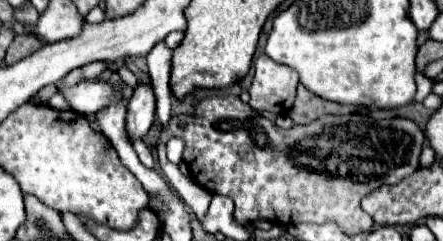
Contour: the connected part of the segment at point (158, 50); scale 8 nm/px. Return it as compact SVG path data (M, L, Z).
M165 42L153 46L147 56L151 84L157 94L157 118L163 126L171 120L171 100L169 100L169 72L171 72L171 50Z

